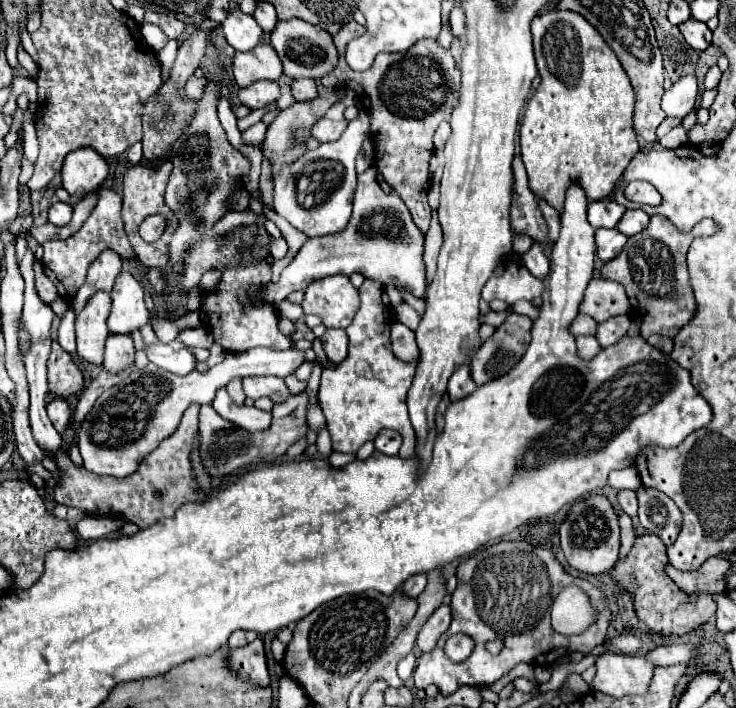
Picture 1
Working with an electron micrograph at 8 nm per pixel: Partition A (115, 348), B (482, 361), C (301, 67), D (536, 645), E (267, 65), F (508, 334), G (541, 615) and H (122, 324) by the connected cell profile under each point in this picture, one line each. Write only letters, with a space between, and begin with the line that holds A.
A
B F
C
D G
E
H

